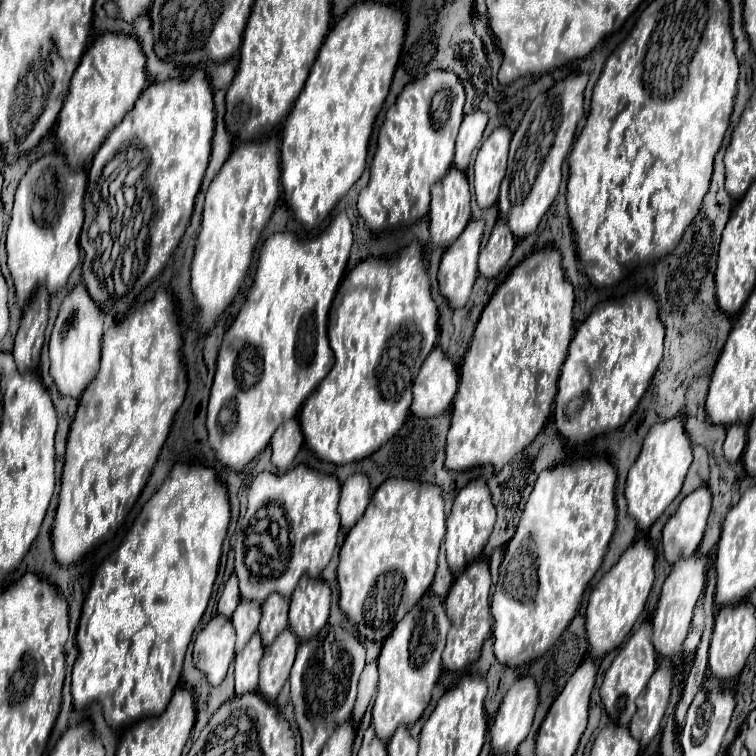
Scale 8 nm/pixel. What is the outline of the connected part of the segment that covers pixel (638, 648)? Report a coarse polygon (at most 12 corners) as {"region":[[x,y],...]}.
{"region":[[651,624],[625,642],[605,672],[601,700],[627,726],[655,672]]}

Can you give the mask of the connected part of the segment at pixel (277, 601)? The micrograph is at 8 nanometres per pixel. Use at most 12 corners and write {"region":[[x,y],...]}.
{"region":[[273,592],[261,606],[263,646],[287,628],[289,600]]}

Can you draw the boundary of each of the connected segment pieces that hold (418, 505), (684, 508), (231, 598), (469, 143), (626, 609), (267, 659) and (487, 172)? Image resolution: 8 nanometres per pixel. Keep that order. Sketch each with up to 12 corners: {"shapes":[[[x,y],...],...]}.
{"shapes":[[[389,478],[339,552],[339,606],[383,642],[427,592],[443,490]],[[707,486],[685,496],[663,528],[673,564],[693,554],[711,510]],[[229,576],[223,586],[217,610],[231,616],[241,596],[237,576]],[[485,112],[467,114],[455,144],[455,168],[465,170],[487,126]],[[627,548],[589,596],[587,642],[599,658],[643,612],[655,552]],[[287,628],[261,658],[257,692],[275,702],[297,636]],[[499,126],[475,158],[479,208],[497,202],[511,130]]]}

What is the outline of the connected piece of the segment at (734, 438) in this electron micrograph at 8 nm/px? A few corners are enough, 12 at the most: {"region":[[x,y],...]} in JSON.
{"region":[[731,424],[723,444],[727,462],[737,462],[747,444],[747,428]]}

